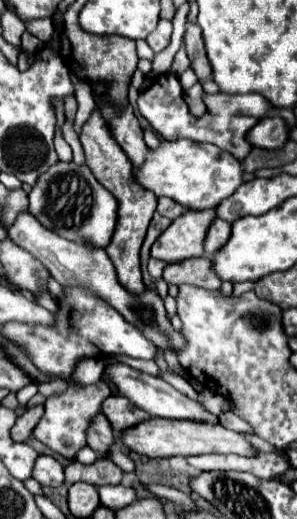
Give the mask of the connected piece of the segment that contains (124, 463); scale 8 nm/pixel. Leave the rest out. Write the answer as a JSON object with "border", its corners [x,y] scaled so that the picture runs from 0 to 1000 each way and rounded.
{"border":[[[370,869],[367,882],[411,904],[414,909],[448,909],[455,906],[455,894],[444,884],[404,869]]]}

